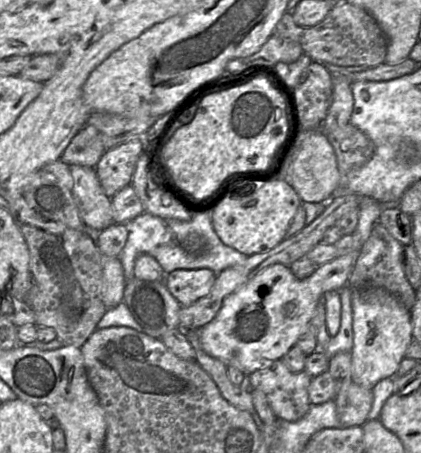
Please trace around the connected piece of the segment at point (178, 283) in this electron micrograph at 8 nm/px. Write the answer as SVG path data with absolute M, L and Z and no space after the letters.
M208 268L177 269L165 277L165 284L182 307L205 297L213 287L217 274Z

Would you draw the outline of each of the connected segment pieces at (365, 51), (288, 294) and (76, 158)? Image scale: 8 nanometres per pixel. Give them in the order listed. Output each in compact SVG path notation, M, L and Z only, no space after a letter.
M347 1L332 7L325 19L313 27L297 25L292 12L286 11L274 33L299 43L303 52L314 62L343 67L375 67L385 63L388 46L386 35L368 11Z
M370 197L360 198L358 209L359 220L352 233L352 252L318 266L314 273L305 279L296 278L290 267L283 264L273 264L263 269L226 296L215 318L199 328L202 349L226 366L235 366L245 375L282 359L296 344L313 318L320 297L328 291L339 291L348 284L360 251L370 237L374 225L379 222L381 214L380 203Z
M85 125L71 140L60 160L67 165L93 167L106 152L97 128Z

